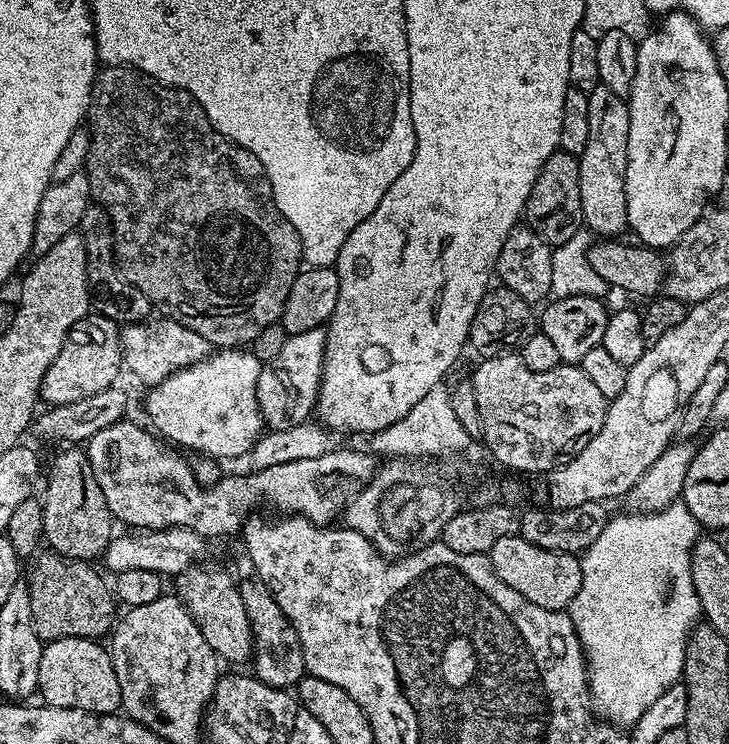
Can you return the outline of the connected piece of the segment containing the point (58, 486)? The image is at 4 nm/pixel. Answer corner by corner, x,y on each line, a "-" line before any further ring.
68,446
52,460
52,469
47,469
48,485
44,488
44,544
57,556
66,560
87,560
103,557
108,549
114,529
114,517
106,506
106,494
90,470
88,453
83,447

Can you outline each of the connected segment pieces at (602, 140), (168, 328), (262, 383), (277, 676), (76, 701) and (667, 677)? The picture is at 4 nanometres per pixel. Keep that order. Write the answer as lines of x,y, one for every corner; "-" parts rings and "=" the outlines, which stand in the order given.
598,83
588,93
590,133
586,147
578,157
579,162
579,189
583,202
583,216
585,227
600,238
616,238
628,228
626,214
625,170
626,160
629,158
629,130
630,114
627,101
620,97
605,84
=
151,316
125,323
120,328
120,344
124,347
123,367
127,371
129,368
148,388
156,387
165,378
197,364
212,352
212,345
208,339
197,331
182,326
175,317
165,316
=
324,328
306,330
289,336
286,346
282,346
282,351
275,358
261,363
256,397
260,417
269,429
290,430
290,426
305,423
315,413
327,342
328,334
=
249,576
239,585
242,604
246,607
247,616
252,621
254,641
255,676
266,685
274,688
289,689
295,687
306,674
305,656
302,654
301,640
293,624
282,613
277,600
269,590
268,584
262,583
259,577
=
67,636
47,641
42,650
42,662
38,662
38,696
50,708
77,708
83,712
116,714
121,711
122,690
118,687
118,674
114,674
112,653
103,643
81,636
=
677,502
661,512
633,511
628,515
632,516
613,515
598,539
580,556
582,586
566,609
588,661
593,709
617,726
636,724
646,714
646,706
683,677
688,635
702,616
692,577
692,548
702,536
694,514

